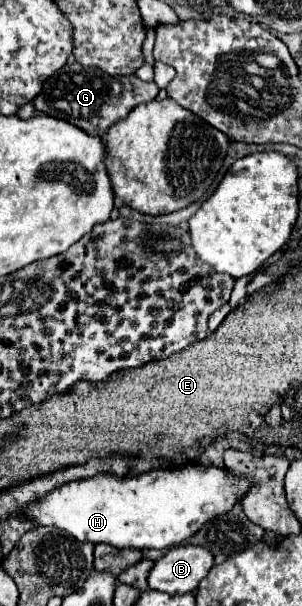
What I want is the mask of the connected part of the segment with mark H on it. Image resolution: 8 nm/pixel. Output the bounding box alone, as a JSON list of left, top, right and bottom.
[24,465,250,549]

